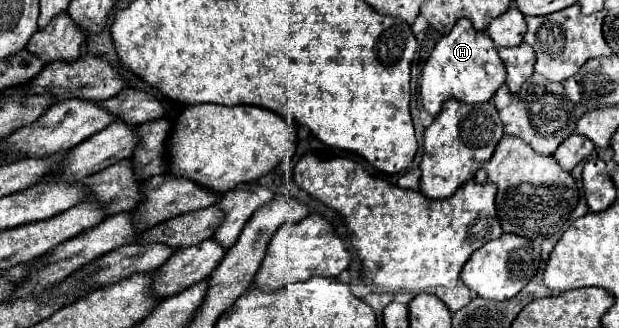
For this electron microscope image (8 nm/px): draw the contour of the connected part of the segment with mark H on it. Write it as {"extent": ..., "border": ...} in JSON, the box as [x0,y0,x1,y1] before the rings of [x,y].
{"extent":[419,19,505,117],"border":[[[459,19],[451,33],[439,39],[423,67],[419,87],[423,109],[437,117],[447,99],[457,99],[463,103],[487,103],[505,83],[505,75],[505,65],[501,63],[497,47],[489,35],[485,31],[473,29],[467,19]]]}

